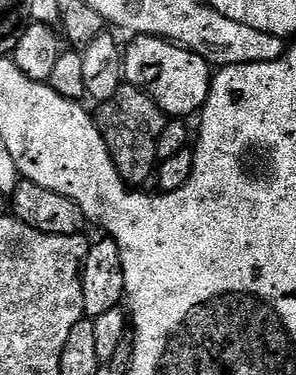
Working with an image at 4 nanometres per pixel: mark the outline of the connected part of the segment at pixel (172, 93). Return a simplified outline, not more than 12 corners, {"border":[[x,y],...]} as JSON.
{"border":[[157,36],[123,52],[123,76],[166,117],[200,113],[211,66]]}

